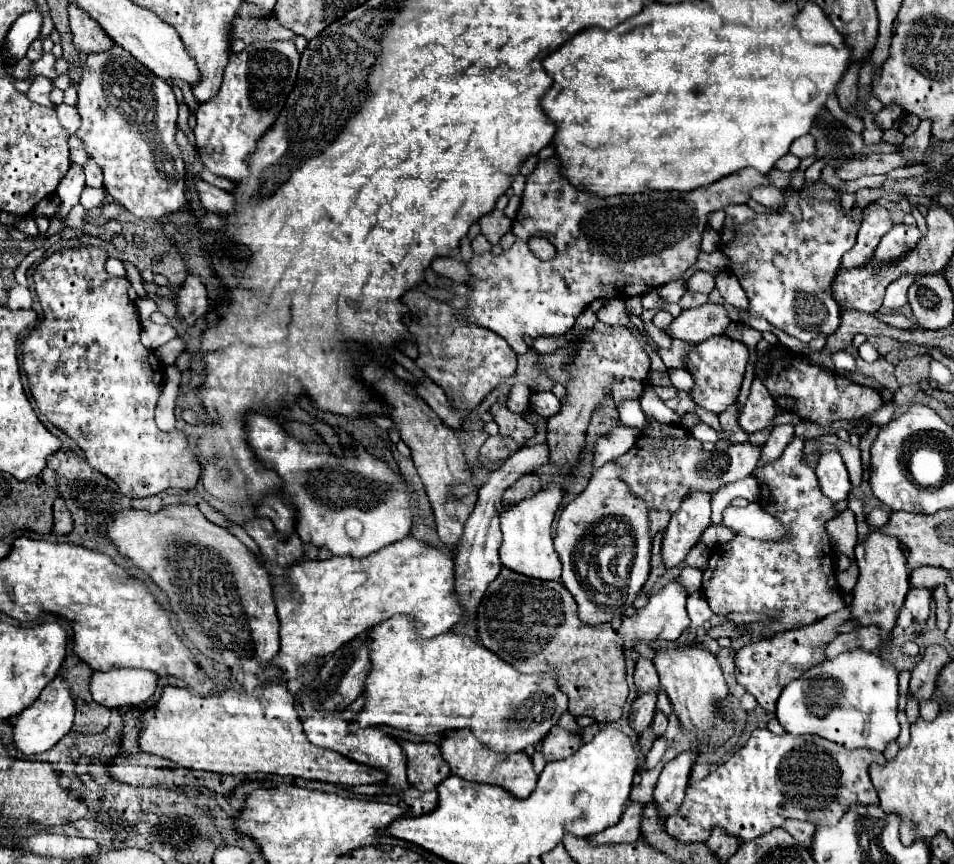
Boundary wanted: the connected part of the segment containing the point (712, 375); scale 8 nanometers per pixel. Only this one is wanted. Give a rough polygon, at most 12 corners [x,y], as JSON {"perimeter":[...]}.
{"perimeter":[[723,334],[695,344],[689,396],[715,414],[739,396],[749,348]]}

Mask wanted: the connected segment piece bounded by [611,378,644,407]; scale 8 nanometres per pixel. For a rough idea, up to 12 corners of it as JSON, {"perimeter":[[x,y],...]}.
{"perimeter":[[624,379],[612,389],[615,407],[622,400],[637,399],[644,384]]}

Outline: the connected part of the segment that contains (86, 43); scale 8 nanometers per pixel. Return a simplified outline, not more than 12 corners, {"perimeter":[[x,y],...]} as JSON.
{"perimeter":[[69,4],[73,42],[97,54],[113,46],[101,26]]}

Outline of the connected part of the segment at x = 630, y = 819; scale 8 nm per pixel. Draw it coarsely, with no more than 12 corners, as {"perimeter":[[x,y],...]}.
{"perimeter":[[631,802],[621,820],[589,836],[591,844],[639,840],[643,804]]}

